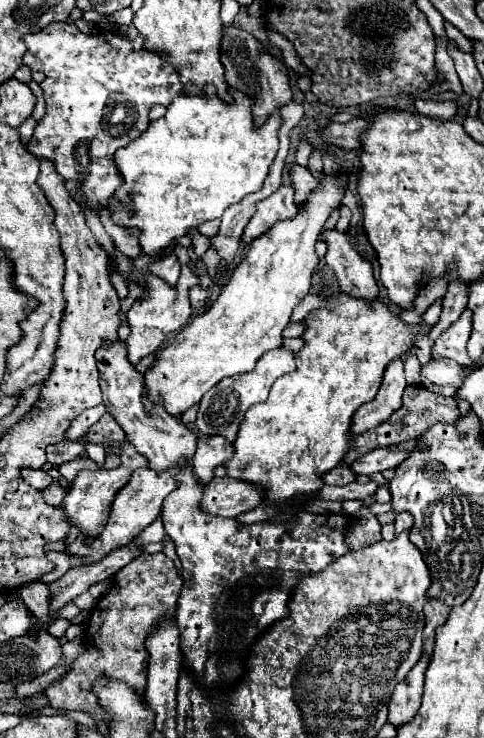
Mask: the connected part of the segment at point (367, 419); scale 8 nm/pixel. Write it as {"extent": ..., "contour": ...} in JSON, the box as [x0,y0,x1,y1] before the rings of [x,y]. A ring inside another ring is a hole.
{"extent":[351,359,407,439],"contour":[[[395,359],[385,371],[381,389],[377,391],[375,399],[361,405],[359,411],[353,415],[351,437],[355,439],[363,435],[365,431],[375,429],[381,423],[385,423],[401,407],[401,395],[405,387],[407,387],[407,381],[405,381],[405,371],[403,371],[403,361]]]}

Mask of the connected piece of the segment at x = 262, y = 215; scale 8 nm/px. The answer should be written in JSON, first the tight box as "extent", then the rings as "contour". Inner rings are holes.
{"extent":[243,185,297,249],"contour":[[[281,185],[271,197],[257,203],[257,213],[251,217],[249,225],[243,231],[245,249],[263,233],[267,233],[277,221],[293,219],[295,215],[297,215],[297,207],[293,203],[293,187]]]}

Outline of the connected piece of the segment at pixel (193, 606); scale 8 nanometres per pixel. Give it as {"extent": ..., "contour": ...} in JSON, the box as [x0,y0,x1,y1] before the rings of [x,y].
{"extent":[95,339,349,691],"contour":[[[117,339],[115,343],[103,341],[103,345],[95,351],[95,361],[99,369],[99,385],[105,397],[107,413],[115,417],[115,421],[121,425],[121,429],[127,435],[127,441],[135,445],[135,449],[147,457],[149,469],[153,471],[169,471],[177,469],[175,481],[177,489],[165,497],[163,509],[161,509],[161,521],[165,525],[165,533],[173,539],[175,551],[183,565],[183,589],[177,599],[177,611],[175,619],[181,629],[181,649],[185,657],[185,667],[197,675],[197,679],[205,685],[205,689],[211,691],[225,691],[233,689],[233,685],[241,679],[245,673],[245,657],[249,655],[249,647],[269,623],[275,623],[277,619],[283,619],[289,615],[289,599],[293,593],[293,587],[297,585],[297,579],[305,573],[321,571],[325,569],[335,557],[345,555],[347,547],[343,543],[345,527],[349,525],[349,519],[335,513],[325,515],[313,515],[307,511],[299,511],[293,521],[289,523],[237,523],[235,519],[225,519],[217,515],[209,515],[201,511],[199,503],[203,497],[203,489],[199,487],[199,481],[193,471],[193,455],[197,449],[197,435],[185,427],[181,421],[173,419],[167,411],[153,411],[153,415],[145,415],[143,409],[143,373],[139,373],[127,359],[127,345]]]}

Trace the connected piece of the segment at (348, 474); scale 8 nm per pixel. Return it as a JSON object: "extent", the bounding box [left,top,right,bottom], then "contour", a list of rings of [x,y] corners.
{"extent":[323,465,355,485],"contour":[[[337,465],[337,467],[333,467],[333,471],[327,471],[323,475],[325,485],[347,485],[351,481],[355,481],[353,471],[349,471],[349,467],[345,467],[345,465]]]}

